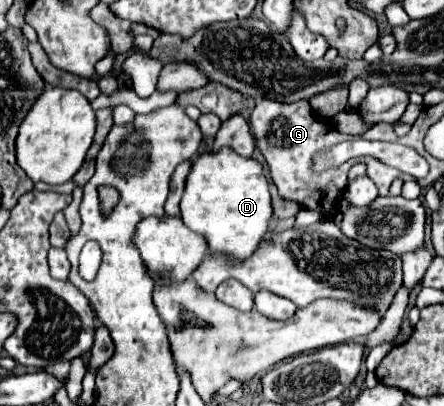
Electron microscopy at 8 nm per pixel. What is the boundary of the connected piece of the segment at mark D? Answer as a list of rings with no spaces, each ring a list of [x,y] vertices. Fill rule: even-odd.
[[[230,148],[198,156],[192,160],[180,208],[184,224],[202,234],[212,252],[226,252],[236,260],[248,258],[256,250],[272,218],[268,180],[262,172],[262,164],[234,154]]]

